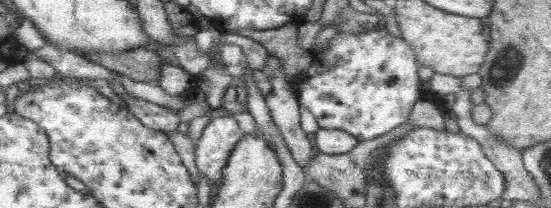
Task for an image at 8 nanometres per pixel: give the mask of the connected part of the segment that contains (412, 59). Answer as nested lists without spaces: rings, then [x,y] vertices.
[[[378,25],[359,34],[341,32],[329,40],[329,46],[319,47],[311,55],[315,59],[306,71],[307,79],[297,84],[296,97],[298,104],[315,116],[319,128],[339,129],[353,135],[359,142],[367,142],[405,124],[420,99],[423,81],[417,73],[419,61],[415,52],[407,41],[391,35],[385,27]]]

